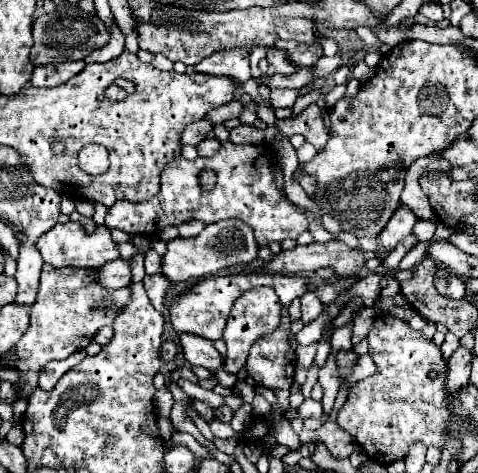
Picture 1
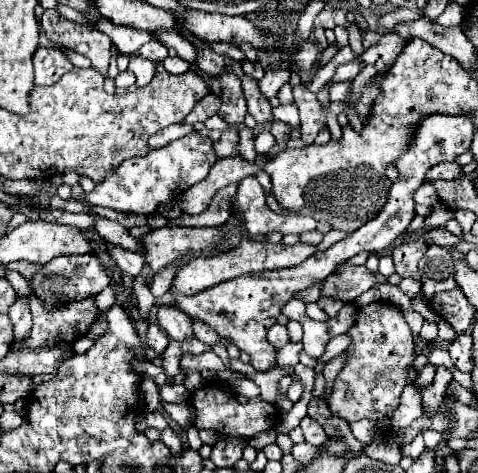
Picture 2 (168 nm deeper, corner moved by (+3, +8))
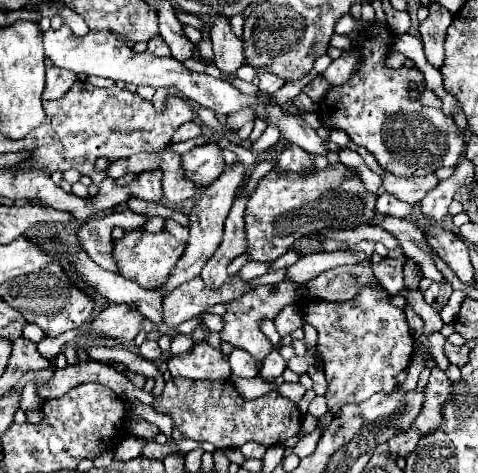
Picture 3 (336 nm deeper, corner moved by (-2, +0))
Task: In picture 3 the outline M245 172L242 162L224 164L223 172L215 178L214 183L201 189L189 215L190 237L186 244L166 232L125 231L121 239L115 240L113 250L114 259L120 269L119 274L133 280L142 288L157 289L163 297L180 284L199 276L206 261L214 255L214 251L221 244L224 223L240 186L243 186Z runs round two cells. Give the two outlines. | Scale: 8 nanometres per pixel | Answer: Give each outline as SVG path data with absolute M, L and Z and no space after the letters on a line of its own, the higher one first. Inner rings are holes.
M236 161L231 165L224 164L223 172L218 178L215 178L214 183L201 189L199 197L195 199L195 206L193 206L189 215L190 237L185 244L185 250L183 250L183 254L181 254L180 259L172 268L164 284L157 287L163 297L166 297L171 290L174 290L180 284L199 276L202 268L206 265L206 261L214 255L214 251L221 244L224 235L226 217L231 210L235 197L238 195L240 186L243 186L245 172L242 162Z
M125 231L121 239L116 239L113 255L117 261L119 274L133 280L142 288L157 289L167 280L168 275L174 268L174 265L180 259L185 250L185 244L182 241L166 232L146 233L141 231Z

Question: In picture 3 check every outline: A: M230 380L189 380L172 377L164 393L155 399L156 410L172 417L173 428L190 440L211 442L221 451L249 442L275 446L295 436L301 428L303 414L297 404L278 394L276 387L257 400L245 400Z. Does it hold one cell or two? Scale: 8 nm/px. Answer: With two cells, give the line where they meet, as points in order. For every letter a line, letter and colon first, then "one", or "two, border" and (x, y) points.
A: one

